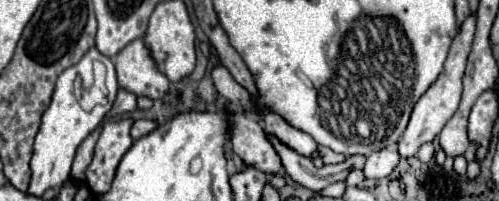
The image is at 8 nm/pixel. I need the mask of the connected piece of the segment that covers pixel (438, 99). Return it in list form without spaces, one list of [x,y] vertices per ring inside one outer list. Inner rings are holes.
[[[469,16],[459,34],[453,38],[453,44],[451,44],[451,50],[449,50],[449,56],[445,60],[445,72],[437,78],[437,82],[419,98],[419,102],[415,104],[413,108],[413,114],[411,114],[411,120],[403,132],[403,136],[399,138],[399,156],[401,158],[411,158],[417,154],[417,150],[421,148],[421,144],[425,142],[433,142],[439,132],[443,130],[443,126],[451,120],[451,116],[455,114],[457,106],[459,106],[459,98],[461,98],[461,78],[463,78],[463,70],[465,70],[465,62],[467,62],[467,56],[471,52],[471,42],[473,42],[473,34],[475,34],[475,18]]]

